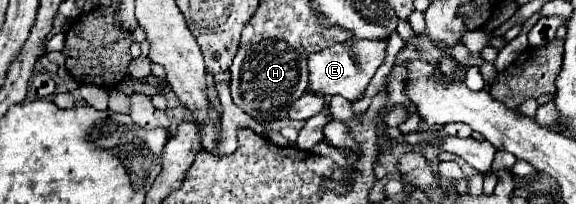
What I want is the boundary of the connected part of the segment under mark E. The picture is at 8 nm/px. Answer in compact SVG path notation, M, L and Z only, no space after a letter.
M383 38L383 40L357 40L355 48L353 48L355 56L349 54L347 44L337 44L337 46L331 46L329 50L309 54L309 90L317 92L317 94L325 94L325 96L341 94L343 98L355 102L365 92L375 70L385 62L387 44L389 44L387 38Z

